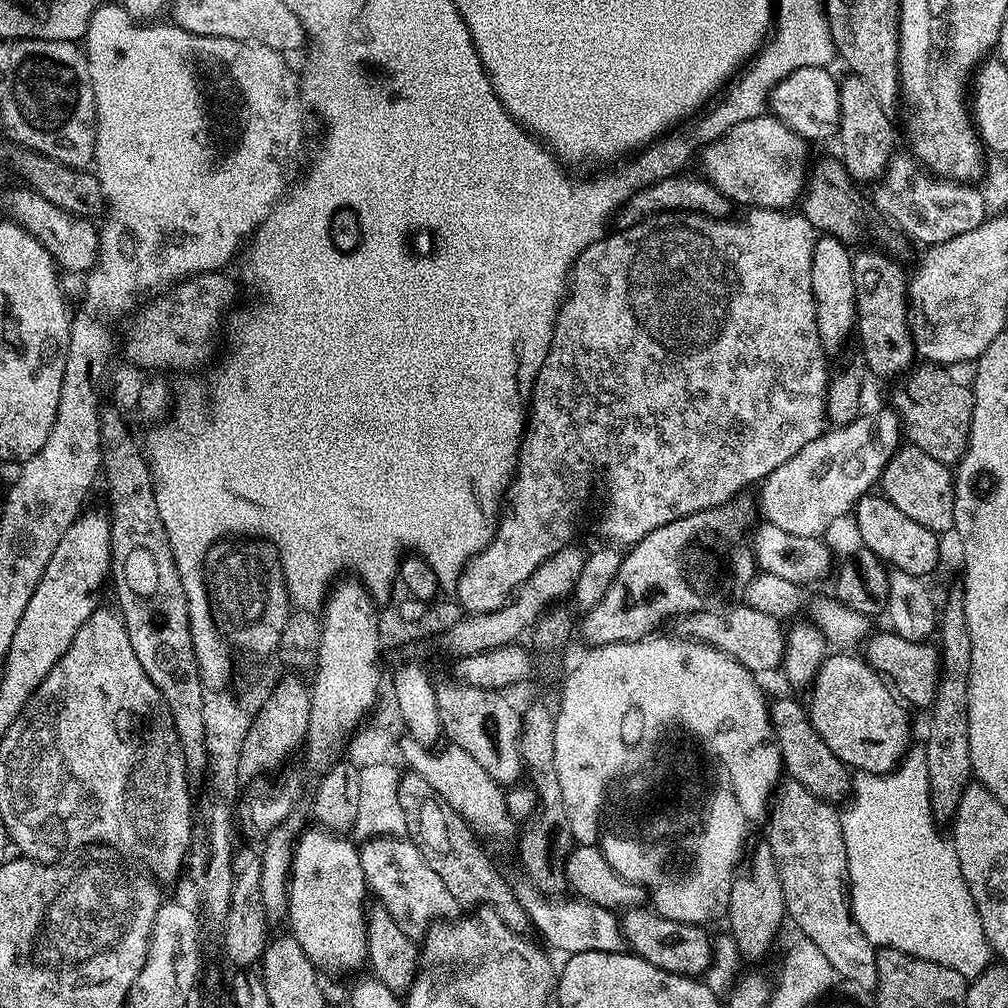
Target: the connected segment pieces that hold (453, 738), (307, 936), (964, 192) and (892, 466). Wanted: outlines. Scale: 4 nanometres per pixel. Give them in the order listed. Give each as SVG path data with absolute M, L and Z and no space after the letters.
M448 678L445 684L435 685L436 701L438 702L438 718L440 719L440 731L451 743L457 744L490 778L494 778L497 784L507 786L517 783L522 776L522 763L520 756L520 715L516 712L514 703L511 699L507 700L503 691L492 691L490 689L479 688L478 686L468 685L457 682L455 679Z
M313 827L299 833L292 850L286 907L292 927L290 935L306 950L306 958L317 970L327 973L363 969L368 959L364 926L366 885L359 847L335 831Z
M905 154L895 155L887 170L875 185L875 192L872 193L872 201L881 213L895 227L898 227L904 234L915 241L918 240L922 246L931 246L949 241L950 238L957 237L958 234L976 229L988 216L988 207L983 198L982 191L975 185L950 180L947 177L939 177L922 168L920 162L915 157Z
M909 442L897 448L885 466L879 483L882 495L894 502L902 514L914 518L918 526L926 526L926 530L937 534L953 531L955 485L954 472L949 465L938 462Z

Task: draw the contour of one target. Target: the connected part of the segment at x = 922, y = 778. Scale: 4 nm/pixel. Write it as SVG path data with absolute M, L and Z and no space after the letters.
M912 746L905 752L903 759L890 772L856 772L850 780L850 795L840 812L842 838L846 842L846 862L848 863L848 886L852 902L852 916L858 922L862 934L877 949L897 948L908 955L929 959L930 962L941 963L942 966L953 967L967 978L980 976L993 963L994 953L988 947L988 940L982 930L982 918L978 918L978 906L974 906L974 898L970 898L970 890L966 886L966 878L962 878L962 866L958 866L958 854L954 850L951 839L940 833L941 825L932 814L930 806L930 778L926 774L926 754L923 747Z

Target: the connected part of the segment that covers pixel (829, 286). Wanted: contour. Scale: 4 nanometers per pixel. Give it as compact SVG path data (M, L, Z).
M820 234L816 237L814 254L810 262L810 286L814 290L814 306L818 318L818 334L825 353L832 354L835 348L840 348L852 336L856 326L856 295L854 294L853 253L848 252L849 245L836 236Z

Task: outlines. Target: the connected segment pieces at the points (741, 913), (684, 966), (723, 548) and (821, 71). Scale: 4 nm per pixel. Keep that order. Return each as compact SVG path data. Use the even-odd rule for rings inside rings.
M767 838L749 839L746 851L732 878L730 894L726 901L728 928L736 948L748 960L760 960L772 948L772 939L780 932L780 923L786 920L782 884L774 866L774 854L770 854Z
M637 906L623 909L620 929L624 935L625 945L635 955L650 962L650 966L658 966L658 970L666 970L670 974L679 976L700 978L713 967L712 940L708 937L707 927L674 922L670 918L662 918L651 907Z
M729 502L727 504L719 504L717 508L703 508L697 512L688 512L684 516L677 516L675 520L668 520L665 524L658 525L654 530L650 530L641 538L636 544L631 545L623 553L620 568L612 582L610 582L609 589L602 597L601 601L592 606L591 609L585 611L578 620L578 636L585 640L585 645L595 646L598 644L616 644L622 640L639 639L642 636L647 636L659 626L663 620L668 620L671 616L675 618L683 618L691 614L691 612L715 612L717 608L725 607L729 603L735 592L743 593L752 578L756 576L758 569L756 566L756 557L753 556L749 541L746 539L746 532L744 536L744 508L737 502Z
M806 66L782 78L772 90L771 115L786 122L790 130L809 142L824 140L827 136L835 137L840 122L840 85L837 77L832 77L830 73L828 68Z

